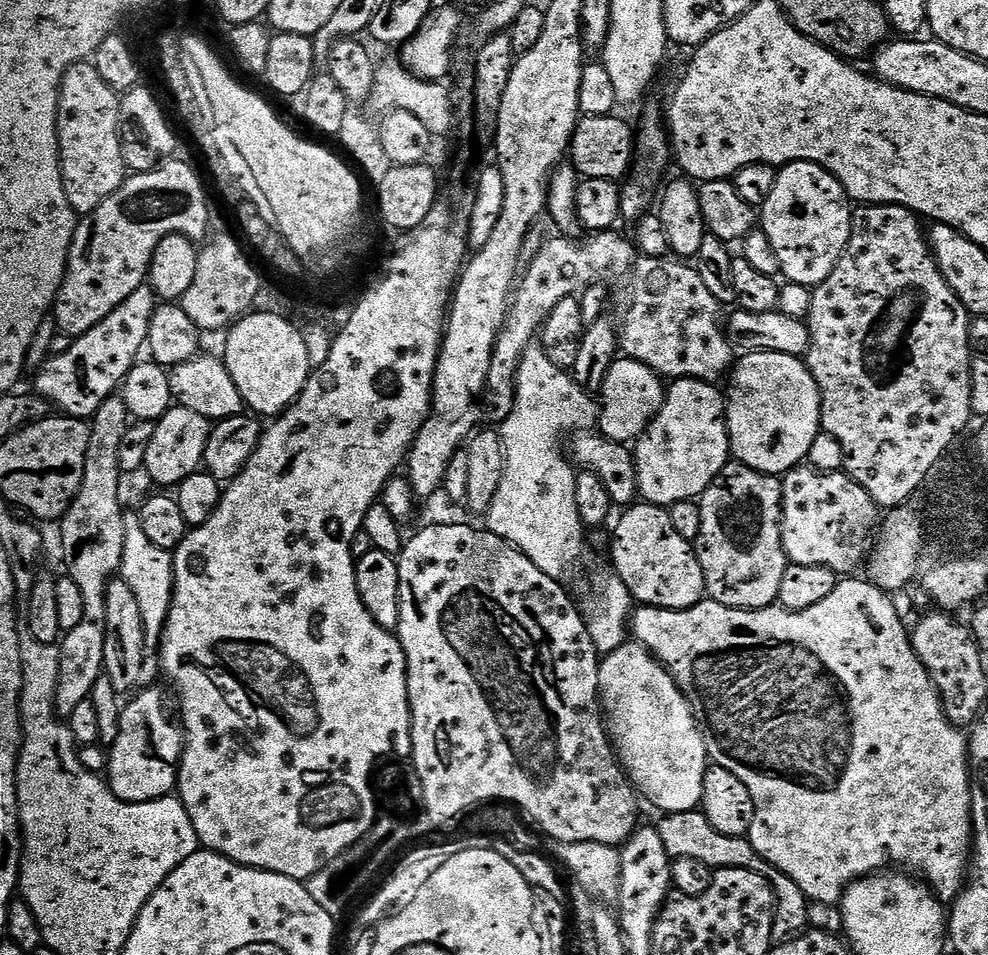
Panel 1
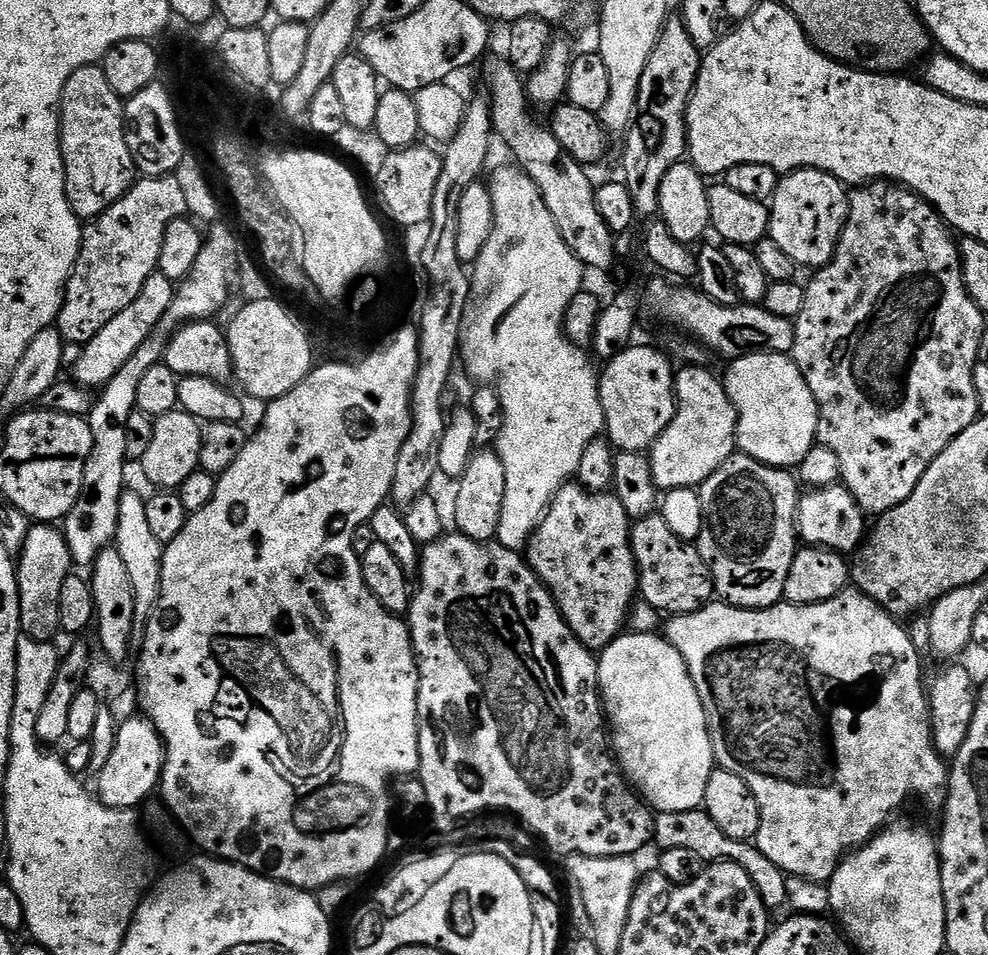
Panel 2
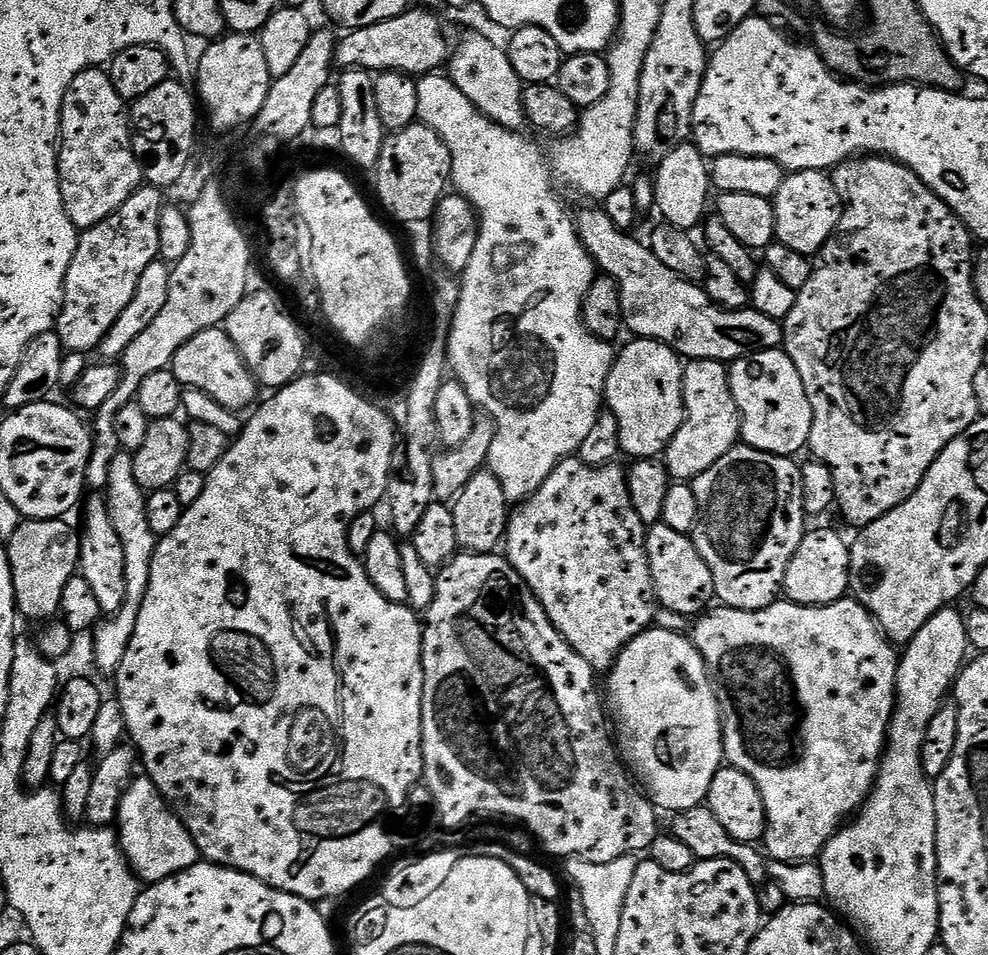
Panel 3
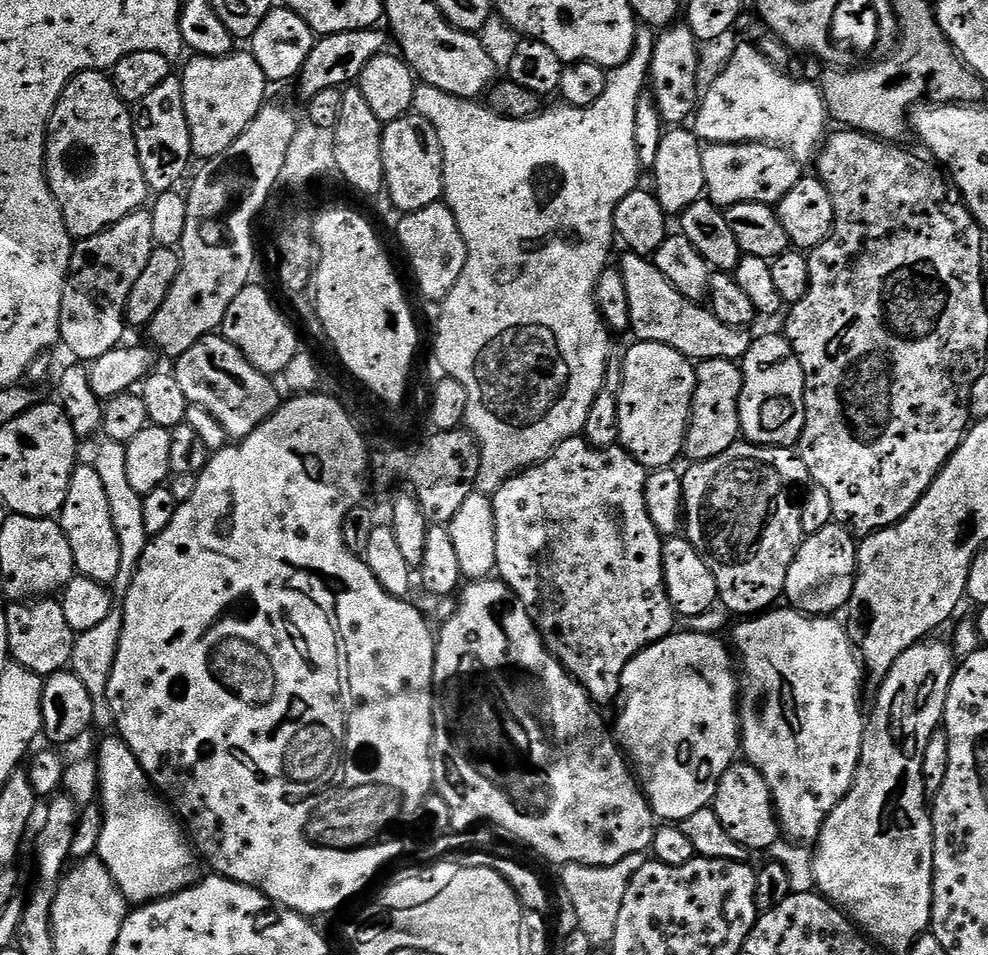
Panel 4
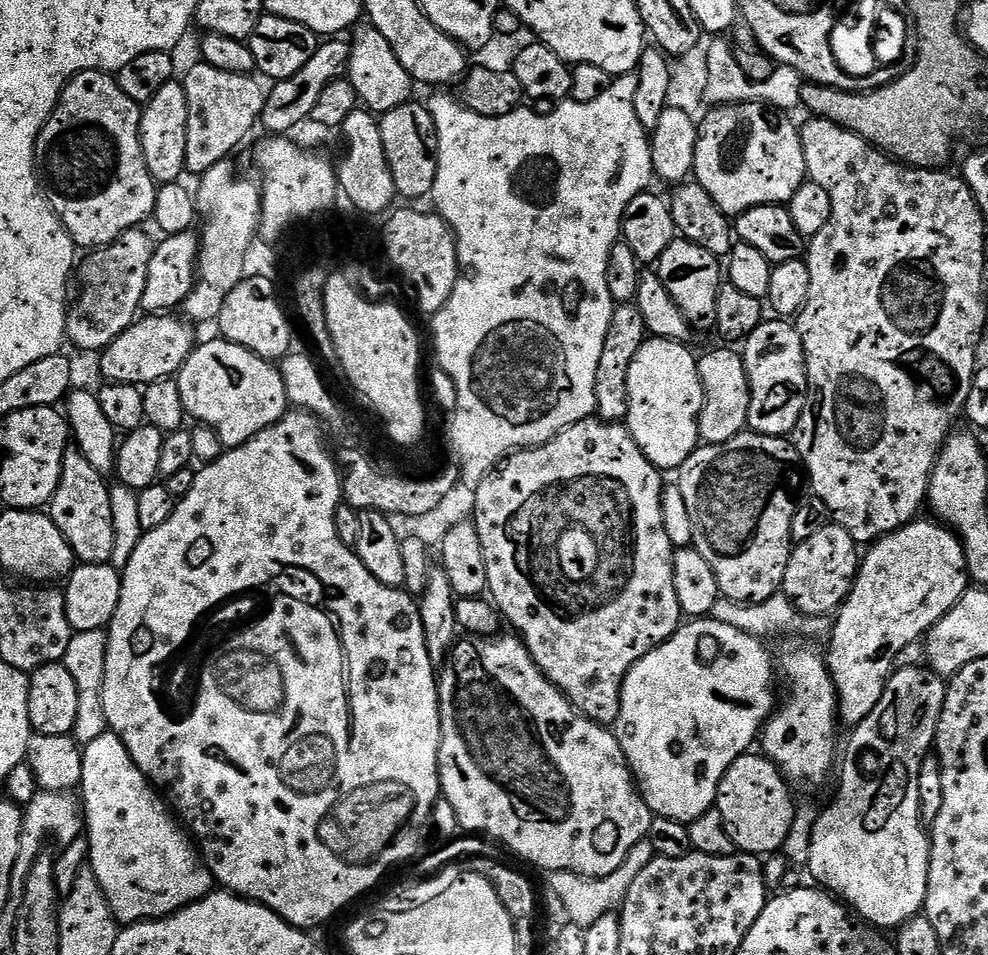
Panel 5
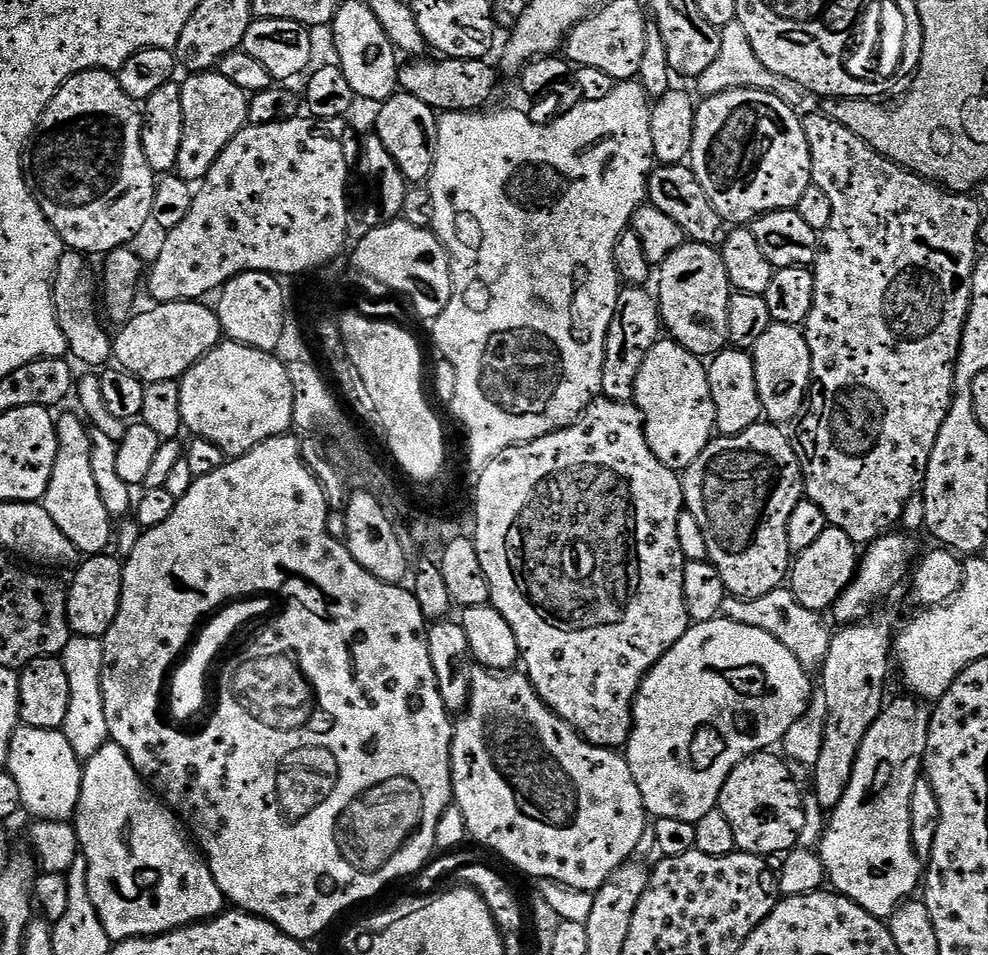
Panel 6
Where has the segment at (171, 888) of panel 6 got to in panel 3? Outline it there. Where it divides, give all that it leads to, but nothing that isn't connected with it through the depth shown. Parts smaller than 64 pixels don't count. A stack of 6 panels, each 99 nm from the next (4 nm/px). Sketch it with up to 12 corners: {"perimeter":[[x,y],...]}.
{"perimeter":[[154,782],[124,792],[118,839],[145,885],[202,860]]}

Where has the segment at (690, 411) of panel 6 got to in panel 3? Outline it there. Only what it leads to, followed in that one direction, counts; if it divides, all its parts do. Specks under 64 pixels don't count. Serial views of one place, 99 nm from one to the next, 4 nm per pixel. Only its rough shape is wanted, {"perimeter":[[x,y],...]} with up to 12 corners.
{"perimeter":[[629,341],[604,399],[621,453],[650,460],[684,421],[685,361]]}

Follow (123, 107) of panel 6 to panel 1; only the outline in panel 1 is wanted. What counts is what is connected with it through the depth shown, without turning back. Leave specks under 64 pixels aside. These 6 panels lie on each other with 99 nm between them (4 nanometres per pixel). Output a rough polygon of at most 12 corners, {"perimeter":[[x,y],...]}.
{"perimeter":[[95,63],[60,83],[66,198],[93,215],[126,179],[121,97]]}

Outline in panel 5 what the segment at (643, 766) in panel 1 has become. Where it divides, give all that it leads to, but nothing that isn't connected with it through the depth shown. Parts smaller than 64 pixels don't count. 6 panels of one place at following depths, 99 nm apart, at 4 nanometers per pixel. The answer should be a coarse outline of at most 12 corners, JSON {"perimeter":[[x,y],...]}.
{"perimeter":[[677,628],[624,678],[614,725],[661,820],[716,803],[777,707],[772,656]]}

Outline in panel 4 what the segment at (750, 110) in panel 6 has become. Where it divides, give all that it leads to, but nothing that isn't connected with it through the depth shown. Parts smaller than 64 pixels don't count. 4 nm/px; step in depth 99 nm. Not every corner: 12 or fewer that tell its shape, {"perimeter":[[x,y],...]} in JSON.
{"perimeter":[[708,144],[707,199],[779,205],[801,165],[773,144]]}

